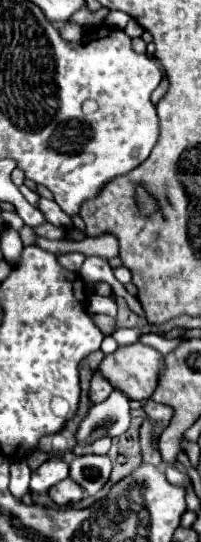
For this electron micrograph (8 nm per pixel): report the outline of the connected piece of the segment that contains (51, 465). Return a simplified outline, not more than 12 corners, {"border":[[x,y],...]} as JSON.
{"border":[[48,460],[32,472],[30,490],[48,492],[68,478],[64,460]]}

